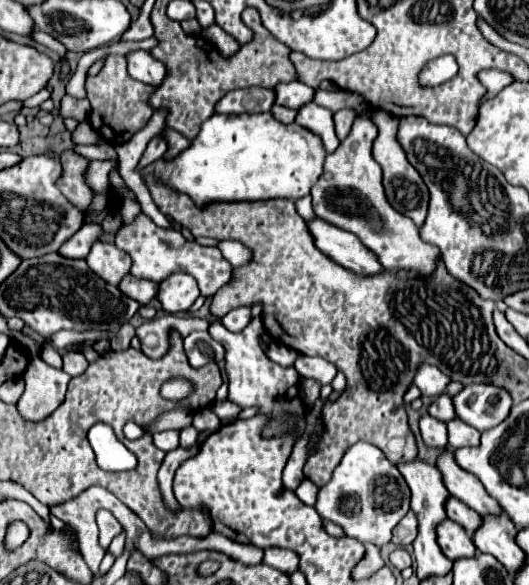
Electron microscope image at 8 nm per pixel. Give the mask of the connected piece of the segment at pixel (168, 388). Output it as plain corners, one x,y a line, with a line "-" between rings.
174,379
174,381
168,381
166,385
162,385
162,395
172,401
182,401
184,397
190,395
190,391
192,391
192,387
182,379
178,379
178,381

